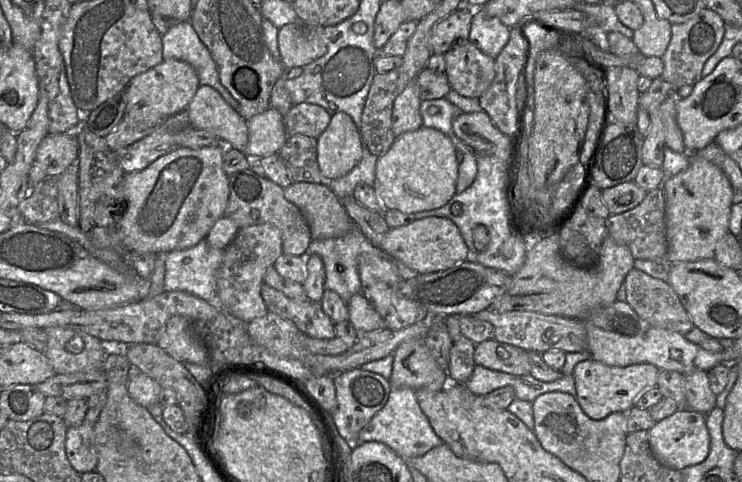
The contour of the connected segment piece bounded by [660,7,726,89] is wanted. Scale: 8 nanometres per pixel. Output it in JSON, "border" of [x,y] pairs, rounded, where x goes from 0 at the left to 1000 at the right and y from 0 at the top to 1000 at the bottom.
{"border":[[[953,15],[929,44],[906,52],[902,93],[891,118],[895,145],[889,162],[912,185],[943,168],[947,162],[946,147],[951,127],[965,108],[973,87],[977,56],[973,35]]]}

